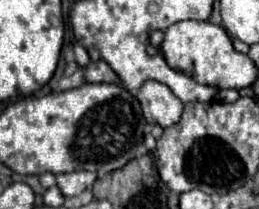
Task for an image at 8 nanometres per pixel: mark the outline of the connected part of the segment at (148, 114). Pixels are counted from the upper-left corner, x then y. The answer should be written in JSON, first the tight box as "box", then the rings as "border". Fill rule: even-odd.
{"box":[136,81,184,129],"border":[[[146,81],[136,99],[140,101],[144,119],[150,125],[160,125],[162,129],[176,125],[184,111],[184,103],[176,99],[176,95],[164,83],[158,81]]]}

